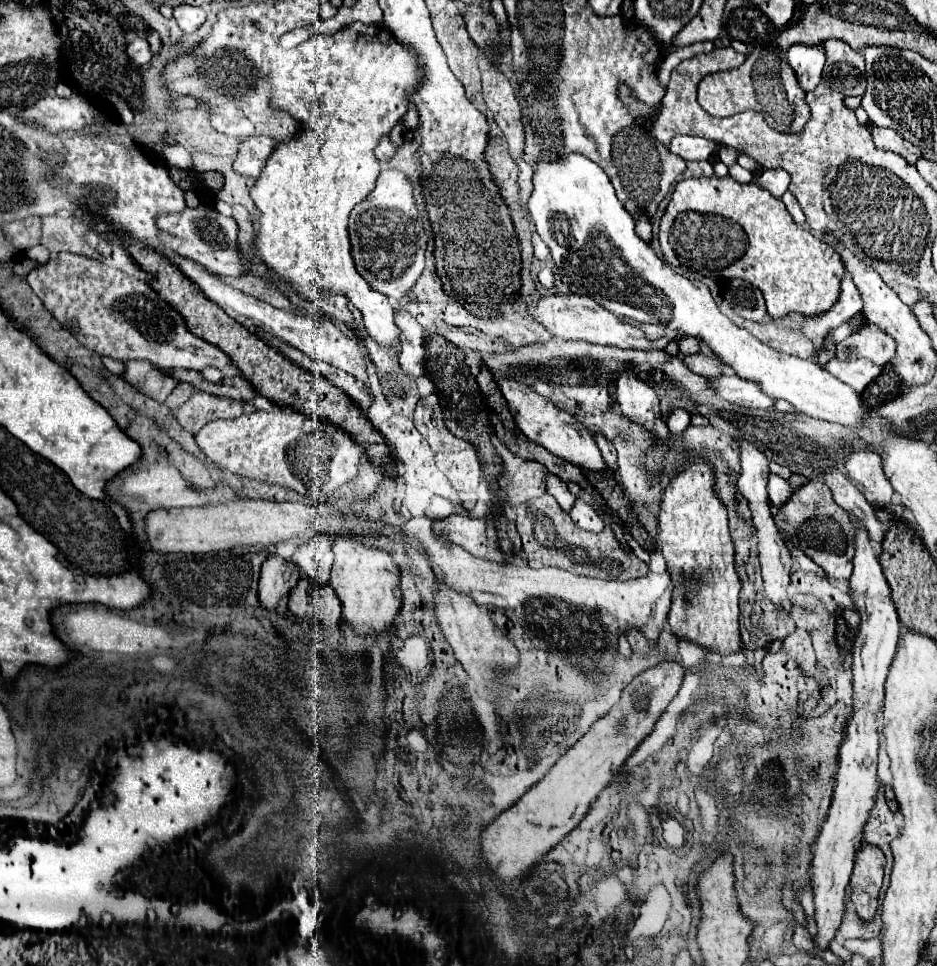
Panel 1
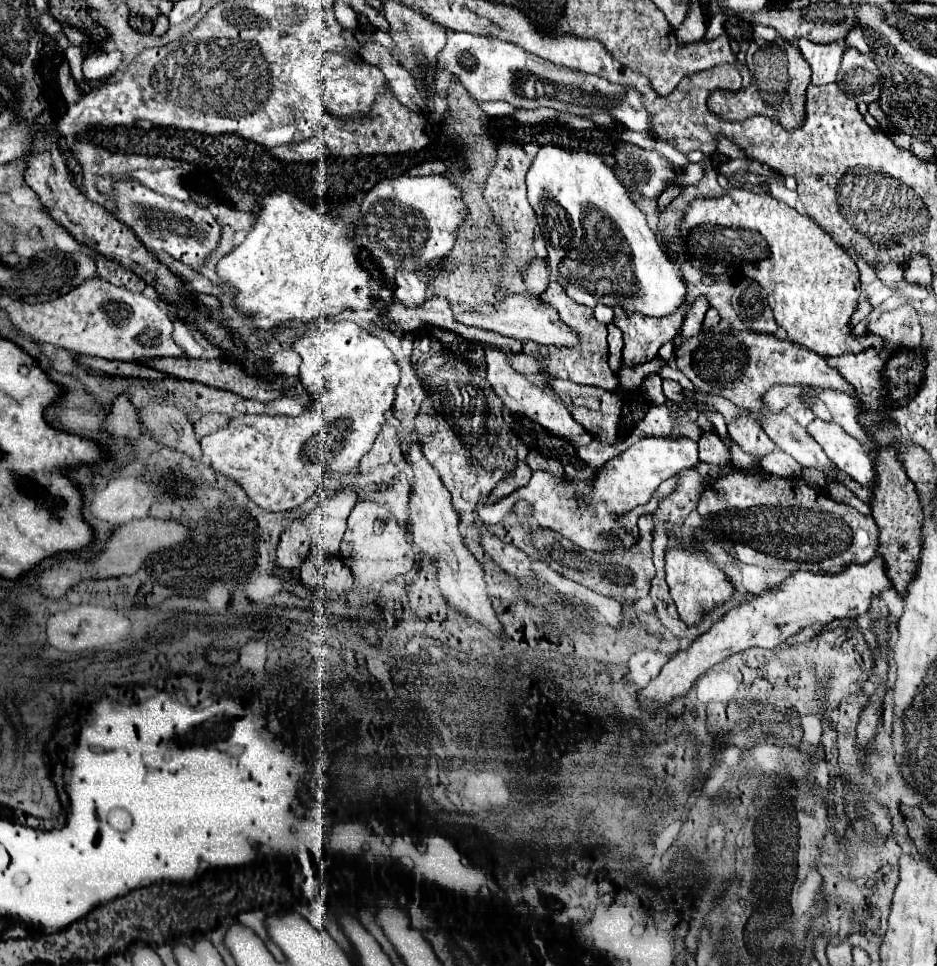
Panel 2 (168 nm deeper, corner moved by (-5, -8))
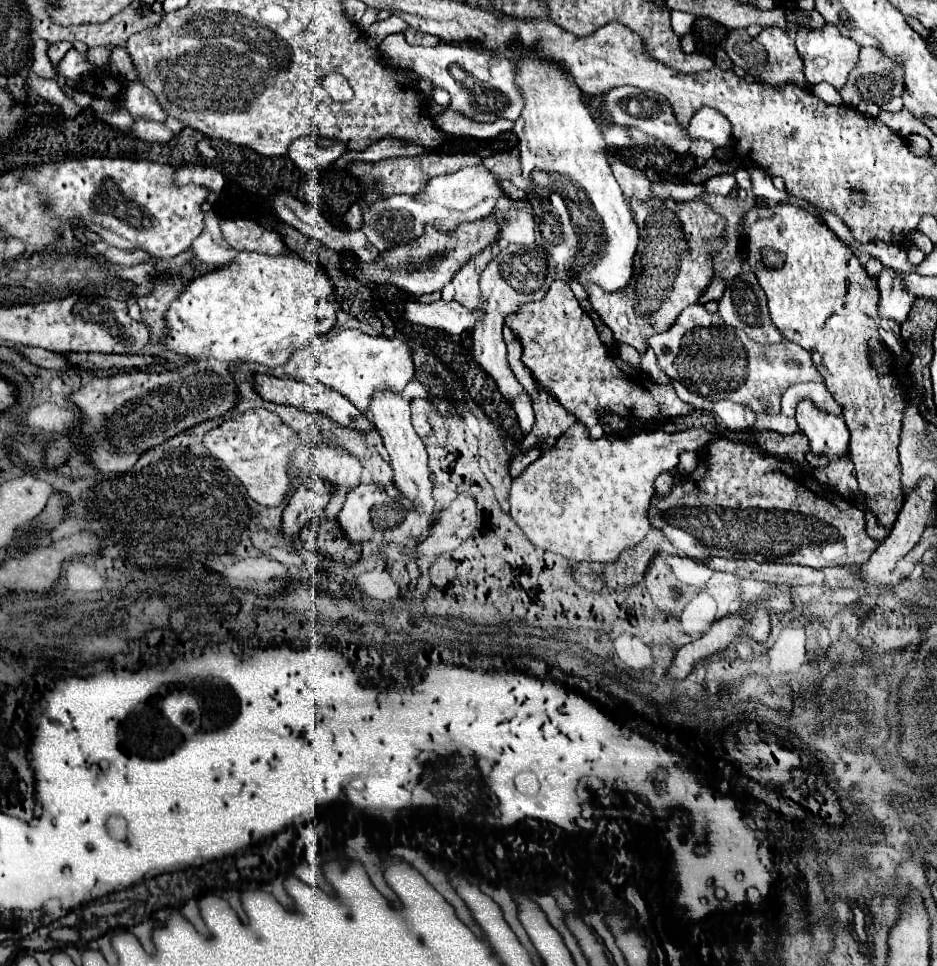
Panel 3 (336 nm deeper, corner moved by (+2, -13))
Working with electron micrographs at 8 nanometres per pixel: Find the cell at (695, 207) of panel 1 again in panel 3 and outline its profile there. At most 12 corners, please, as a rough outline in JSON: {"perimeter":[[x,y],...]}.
{"perimeter":[[794,205],[742,215],[772,323],[816,357],[850,455],[814,469],[882,543],[904,403],[876,279]]}

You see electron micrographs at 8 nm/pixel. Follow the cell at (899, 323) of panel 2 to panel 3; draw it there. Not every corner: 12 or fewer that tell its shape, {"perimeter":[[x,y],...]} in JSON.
{"perimeter":[[892,269],[878,277],[878,315],[902,325],[912,299]]}

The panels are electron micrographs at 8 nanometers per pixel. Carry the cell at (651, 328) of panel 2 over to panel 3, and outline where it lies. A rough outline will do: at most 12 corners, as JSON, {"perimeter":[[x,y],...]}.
{"perimeter":[[632,199],[640,243],[620,293],[588,287],[618,343],[646,353],[710,283],[724,219]]}

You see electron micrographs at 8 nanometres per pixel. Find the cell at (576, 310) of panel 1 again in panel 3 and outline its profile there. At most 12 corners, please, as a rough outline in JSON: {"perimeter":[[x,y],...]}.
{"perimeter":[[456,301],[404,303],[404,319],[450,335],[484,317]]}

